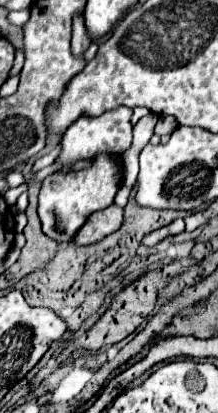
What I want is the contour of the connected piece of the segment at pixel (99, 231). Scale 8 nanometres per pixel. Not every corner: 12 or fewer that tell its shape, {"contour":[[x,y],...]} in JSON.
{"contour":[[111,205],[87,217],[71,245],[91,245],[117,231],[123,209]]}

